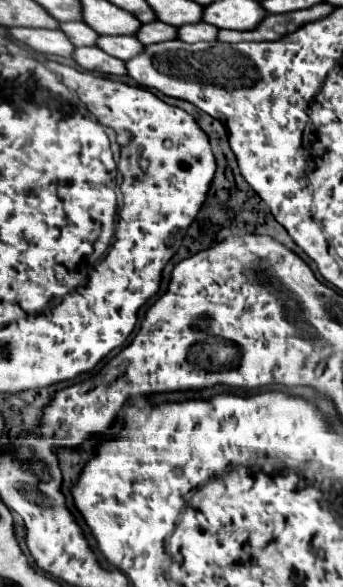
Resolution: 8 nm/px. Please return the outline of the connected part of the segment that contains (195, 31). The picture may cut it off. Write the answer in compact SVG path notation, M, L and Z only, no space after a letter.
M205 21L183 25L179 27L179 39L185 43L197 43L197 41L215 41L219 29L215 25L205 25Z

